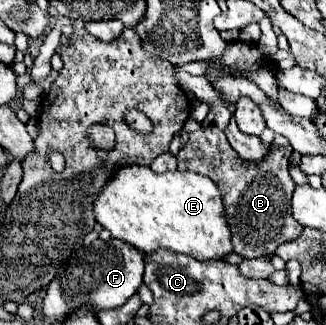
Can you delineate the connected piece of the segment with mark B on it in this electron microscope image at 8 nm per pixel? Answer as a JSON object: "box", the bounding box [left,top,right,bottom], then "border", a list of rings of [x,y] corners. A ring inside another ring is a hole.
{"box":[176,135,300,259],"border":[[[226,135],[224,143],[186,143],[176,155],[178,171],[202,173],[218,183],[224,193],[234,251],[246,259],[262,257],[264,253],[272,255],[280,243],[292,241],[300,235],[300,223],[290,215],[290,199],[296,187],[288,173],[292,147],[284,135],[276,135],[272,143],[274,145],[270,147],[270,155],[264,159],[264,163],[258,165],[240,159],[238,153],[230,147]]]}

